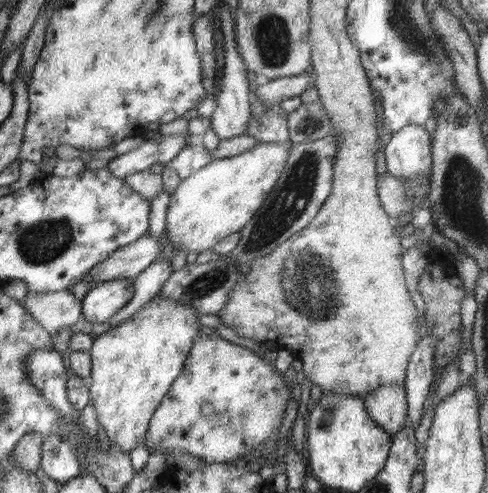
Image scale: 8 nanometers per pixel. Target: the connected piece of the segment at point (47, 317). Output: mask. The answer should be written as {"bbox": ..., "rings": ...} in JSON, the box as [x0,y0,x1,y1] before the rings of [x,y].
{"bbox":[21,290,82,333],"rings":[[[70,290],[39,293],[38,295],[28,293],[21,302],[26,307],[26,311],[49,333],[59,331],[64,327],[70,327],[72,324],[76,324],[78,319],[82,317],[82,301],[76,299]]]}

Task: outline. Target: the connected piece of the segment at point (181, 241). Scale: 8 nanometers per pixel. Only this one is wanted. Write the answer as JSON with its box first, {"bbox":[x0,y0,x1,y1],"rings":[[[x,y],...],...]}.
{"bbox":[165,143,295,253],"rings":[[[256,143],[248,151],[233,157],[212,159],[170,195],[165,233],[178,253],[185,250],[204,253],[244,228],[268,198],[295,143]]]}

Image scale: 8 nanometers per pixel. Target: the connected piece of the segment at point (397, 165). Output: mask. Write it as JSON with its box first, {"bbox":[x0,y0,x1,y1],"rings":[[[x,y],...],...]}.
{"bbox":[384,124,434,179],"rings":[[[418,124],[402,127],[386,144],[384,156],[388,173],[398,179],[431,175],[434,157],[430,131]]]}

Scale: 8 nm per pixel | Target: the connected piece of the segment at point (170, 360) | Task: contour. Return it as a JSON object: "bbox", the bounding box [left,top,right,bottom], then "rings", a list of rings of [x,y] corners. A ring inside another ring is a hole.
{"bbox":[88,297,201,453],"rings":[[[154,297],[132,317],[95,338],[89,351],[91,373],[88,379],[92,383],[91,397],[97,412],[98,424],[102,426],[106,438],[116,449],[130,453],[146,442],[144,434],[147,434],[152,415],[158,410],[159,404],[163,402],[175,380],[184,372],[184,364],[198,334],[201,334],[200,322],[192,305],[180,303],[172,297]]]}

